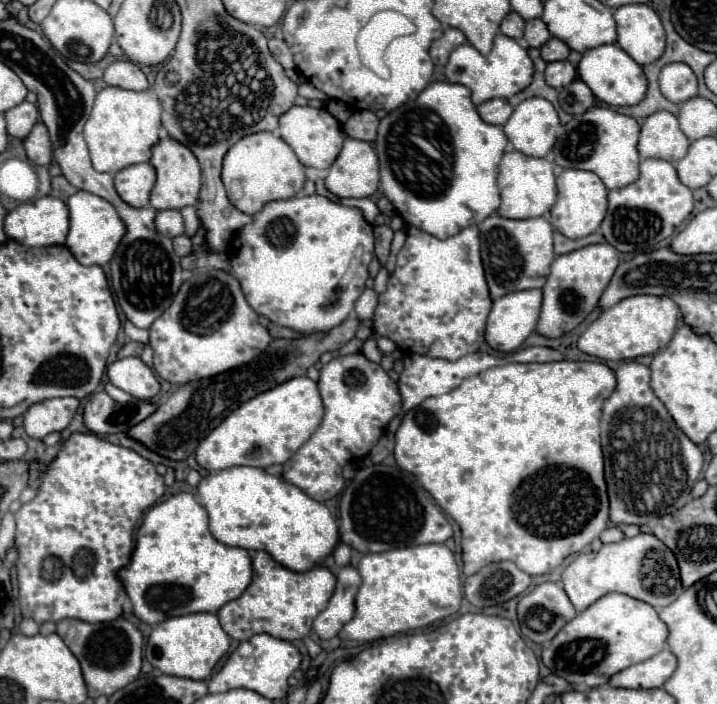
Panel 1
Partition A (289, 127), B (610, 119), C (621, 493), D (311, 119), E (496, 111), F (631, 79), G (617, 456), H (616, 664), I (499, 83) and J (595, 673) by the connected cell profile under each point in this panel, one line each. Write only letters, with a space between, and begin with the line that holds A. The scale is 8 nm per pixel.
A D
B
C G
E
F
H J
I

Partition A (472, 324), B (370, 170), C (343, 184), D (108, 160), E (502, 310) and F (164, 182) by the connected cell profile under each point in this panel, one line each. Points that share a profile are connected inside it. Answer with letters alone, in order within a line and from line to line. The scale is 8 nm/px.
A
B C
D
E
F

